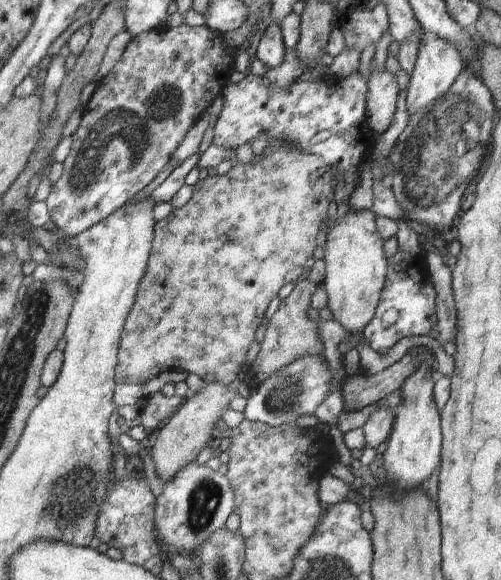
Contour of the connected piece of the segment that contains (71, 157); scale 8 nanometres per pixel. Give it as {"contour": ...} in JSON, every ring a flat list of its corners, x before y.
{"contour":[[206,25,161,27,132,36,120,61,96,84,92,98,84,107,80,126,71,137,71,151,63,162,62,176,45,201,55,231,69,238,76,237,129,204,136,194,152,183,170,162,188,129,201,119,229,85,236,54,237,49,230,47,222,35]]}

